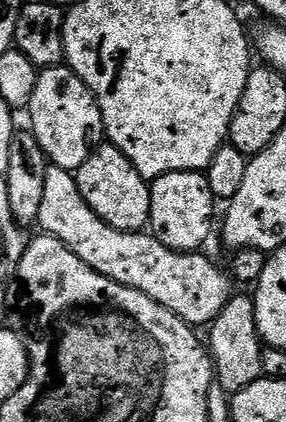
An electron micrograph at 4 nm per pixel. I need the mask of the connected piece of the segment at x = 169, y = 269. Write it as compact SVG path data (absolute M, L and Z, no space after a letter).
M51 167L48 171L36 225L45 236L60 239L92 271L148 295L148 299L160 303L191 327L209 326L230 302L232 281L223 266L222 270L213 265L201 252L172 251L149 232L125 233L104 223L80 195L74 173L69 169Z

